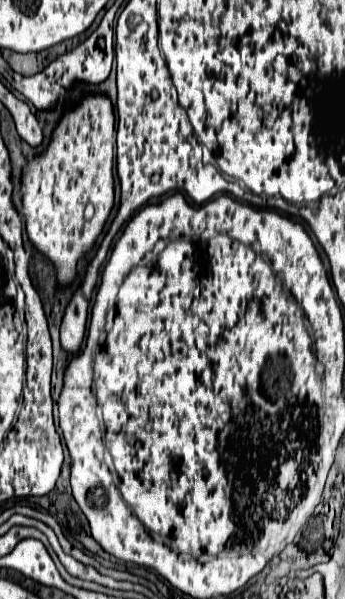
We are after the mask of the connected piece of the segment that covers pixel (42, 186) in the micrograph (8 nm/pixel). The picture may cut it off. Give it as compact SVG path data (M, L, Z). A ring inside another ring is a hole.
M89 95L81 103L63 115L47 151L35 159L29 159L23 169L23 213L27 221L27 235L33 245L57 267L59 283L71 283L77 273L79 259L95 245L105 221L113 207L113 157L115 157L115 115L111 101L103 95ZM87 203L93 205L93 217L85 217Z

